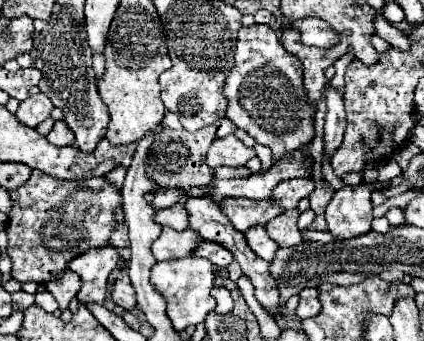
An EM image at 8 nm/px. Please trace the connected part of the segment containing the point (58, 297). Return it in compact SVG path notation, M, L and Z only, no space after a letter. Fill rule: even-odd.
M65 271L65 275L61 279L47 283L47 291L59 303L59 311L65 311L69 307L71 299L77 295L79 289L81 289L81 279L73 271Z

